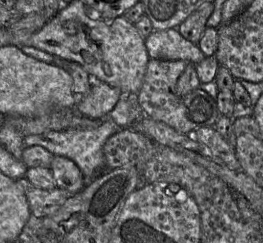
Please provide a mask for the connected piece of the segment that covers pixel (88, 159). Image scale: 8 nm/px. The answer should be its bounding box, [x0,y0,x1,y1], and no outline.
[23,117,120,182]

